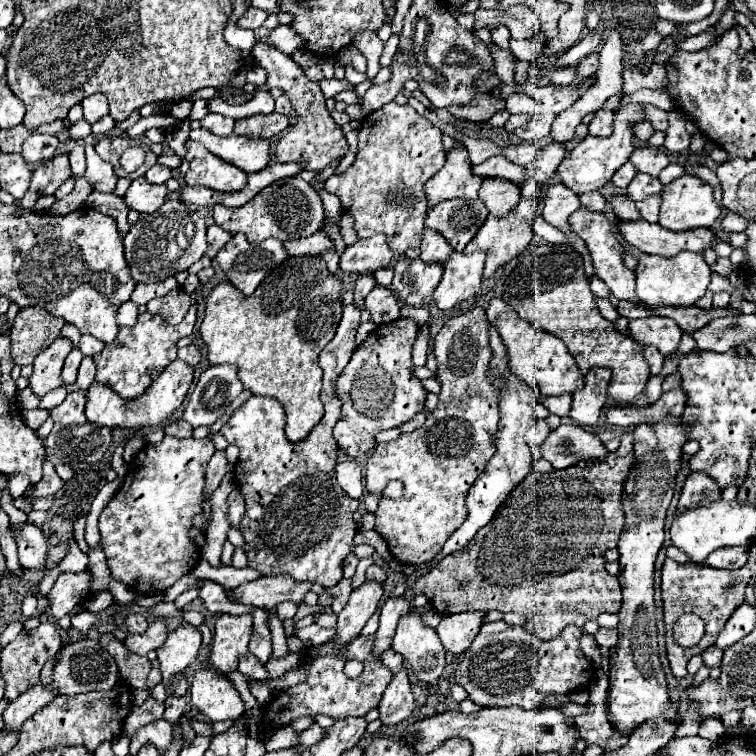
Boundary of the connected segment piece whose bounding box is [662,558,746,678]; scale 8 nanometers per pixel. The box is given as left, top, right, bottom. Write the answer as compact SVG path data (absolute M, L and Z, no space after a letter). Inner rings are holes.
M666 558L664 566L662 566L662 600L664 600L668 660L670 660L670 666L672 666L672 672L674 672L676 678L684 678L686 676L686 664L688 664L688 660L694 654L700 654L708 646L714 644L718 632L724 628L724 624L728 622L728 618L744 602L746 582L740 578L740 574L744 574L744 572L738 570L738 574L736 574L736 570L716 570L716 568L710 568L710 566L704 566L704 564L692 564L692 562L690 564L678 564L678 562ZM684 612L698 614L704 620L704 624L706 624L706 634L692 648L682 648L680 644L676 644L676 640L672 636L672 626L676 622L676 618L682 616Z

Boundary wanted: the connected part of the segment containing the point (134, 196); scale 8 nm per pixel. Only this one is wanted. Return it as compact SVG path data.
M138 176L132 180L130 188L124 194L124 200L128 204L130 210L136 212L156 212L166 198L168 190L166 186L154 186L148 184L148 180L144 176Z

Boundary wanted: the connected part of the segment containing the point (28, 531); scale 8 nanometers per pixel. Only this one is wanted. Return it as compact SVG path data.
M10 524L10 534L18 544L18 558L22 568L42 568L46 558L46 538L42 530L32 524L24 524L20 528Z

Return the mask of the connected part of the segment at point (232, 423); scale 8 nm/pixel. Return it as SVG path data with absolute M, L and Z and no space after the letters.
M362 274L356 280L354 302L343 306L336 336L320 352L320 368L324 370L322 404L326 412L302 442L288 442L284 434L284 408L280 402L264 396L248 398L220 428L220 434L228 444L240 448L240 458L234 468L238 488L246 502L240 532L246 540L244 552L248 556L248 566L258 570L262 576L290 574L294 580L310 580L326 588L342 580L342 562L352 552L358 530L352 520L358 500L346 496L334 474L338 444L332 436L332 428L340 420L342 406L336 396L336 378L350 362L354 352L354 334L360 326L360 310L353 304L364 300L374 286L376 282L372 274Z

